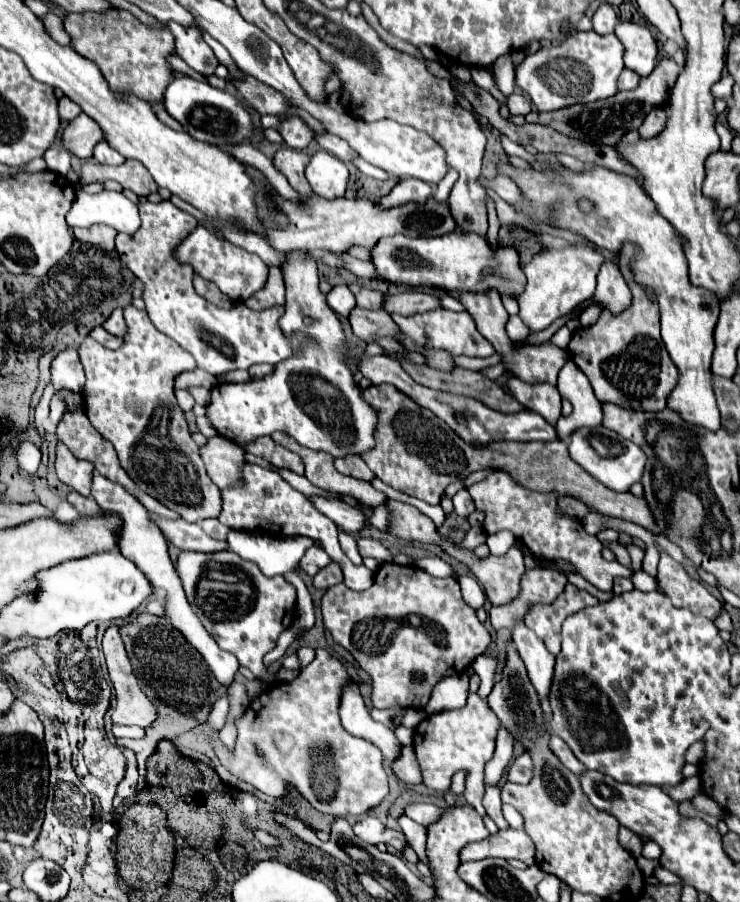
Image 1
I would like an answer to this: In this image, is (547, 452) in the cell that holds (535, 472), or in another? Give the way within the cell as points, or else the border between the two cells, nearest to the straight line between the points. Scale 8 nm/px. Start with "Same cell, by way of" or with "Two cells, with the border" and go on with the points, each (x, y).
Same cell, by way of (537, 462)

